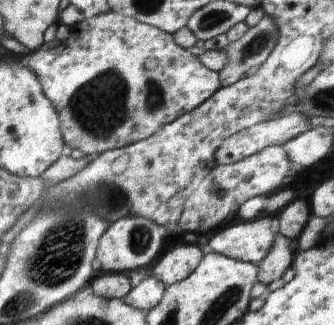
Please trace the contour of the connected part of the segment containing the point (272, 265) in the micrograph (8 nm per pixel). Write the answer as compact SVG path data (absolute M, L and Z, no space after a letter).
M279 231L275 234L275 242L273 242L269 254L263 258L261 264L257 265L259 268L257 281L259 283L268 286L279 280L292 266L295 254L290 250L289 244L289 240L282 236Z

